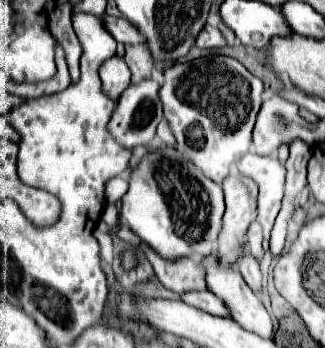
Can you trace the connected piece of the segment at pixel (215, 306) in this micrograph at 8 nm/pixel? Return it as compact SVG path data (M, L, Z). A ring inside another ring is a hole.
M195 290L195 292L185 292L185 294L179 294L179 298L185 302L185 304L191 304L191 306L197 306L205 312L211 312L215 316L229 316L227 308L221 304L221 300L217 300L211 292L207 290Z

